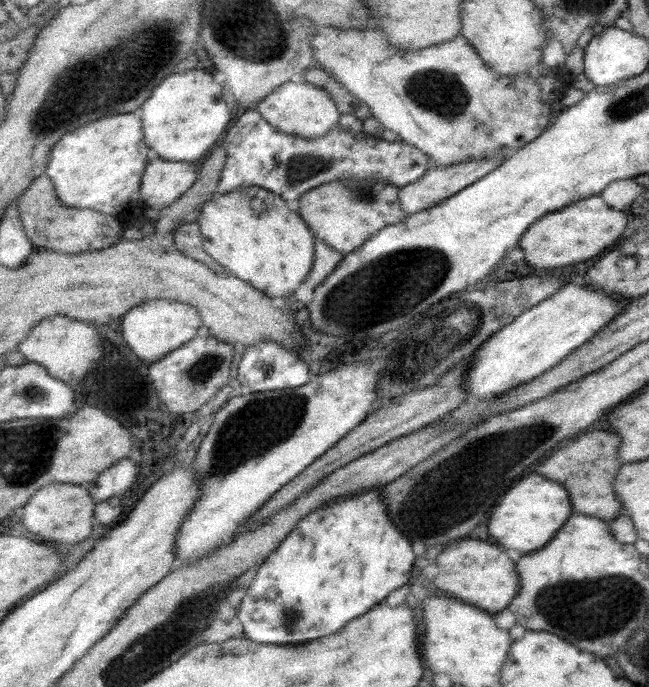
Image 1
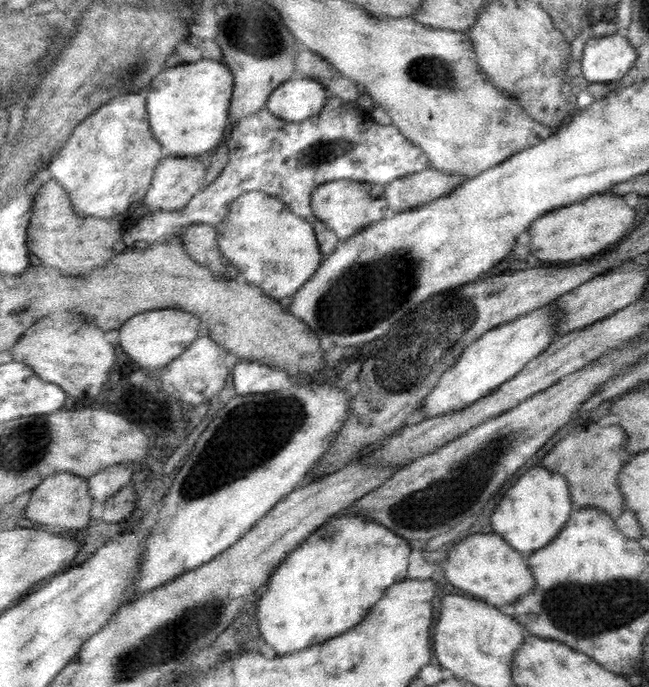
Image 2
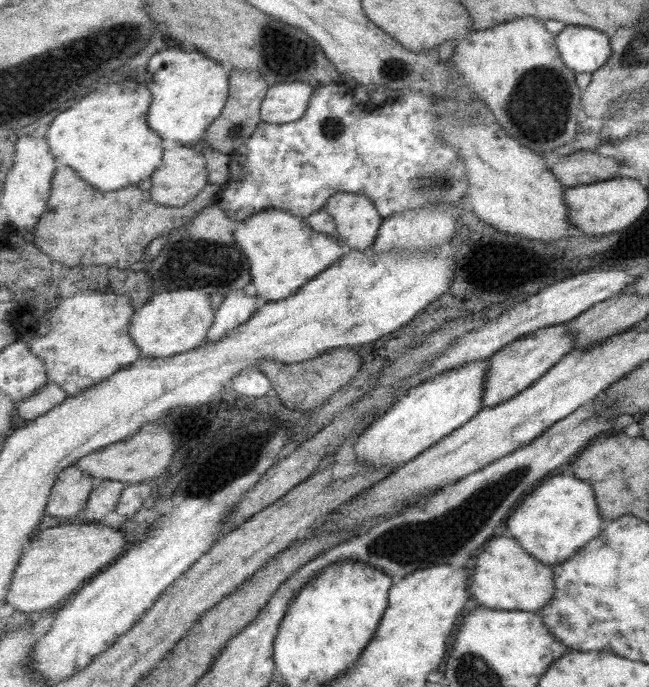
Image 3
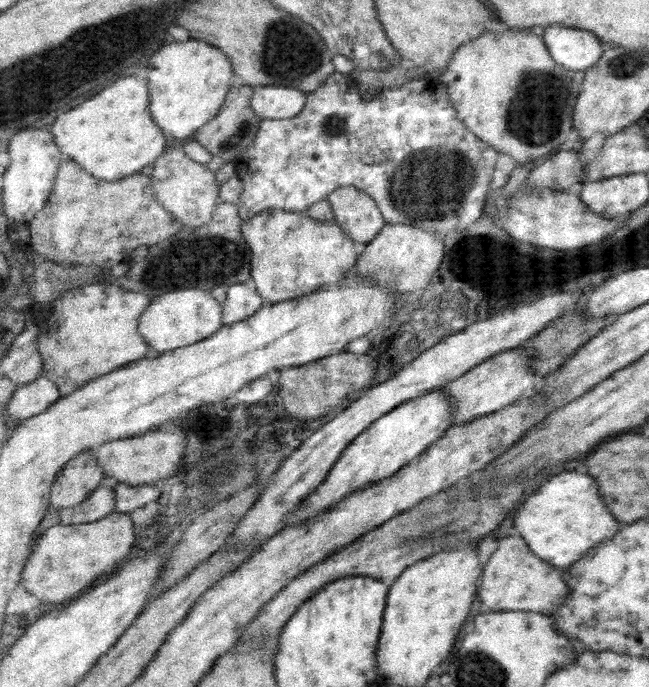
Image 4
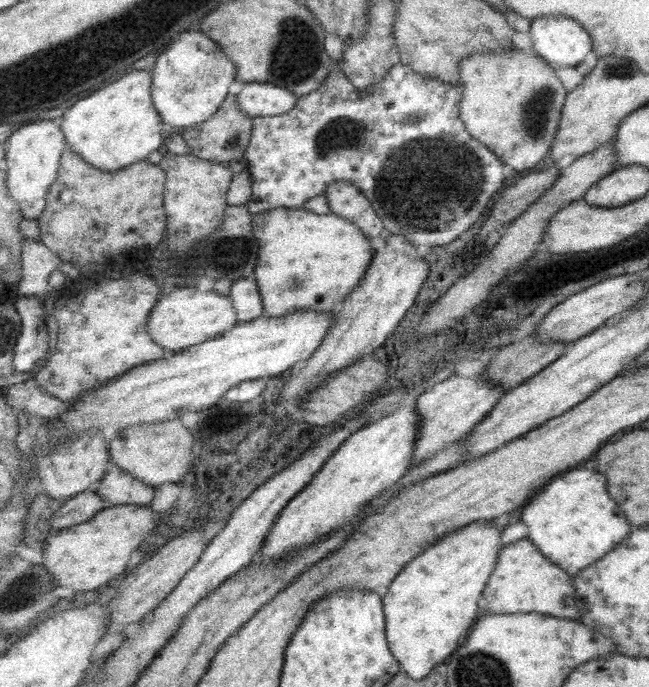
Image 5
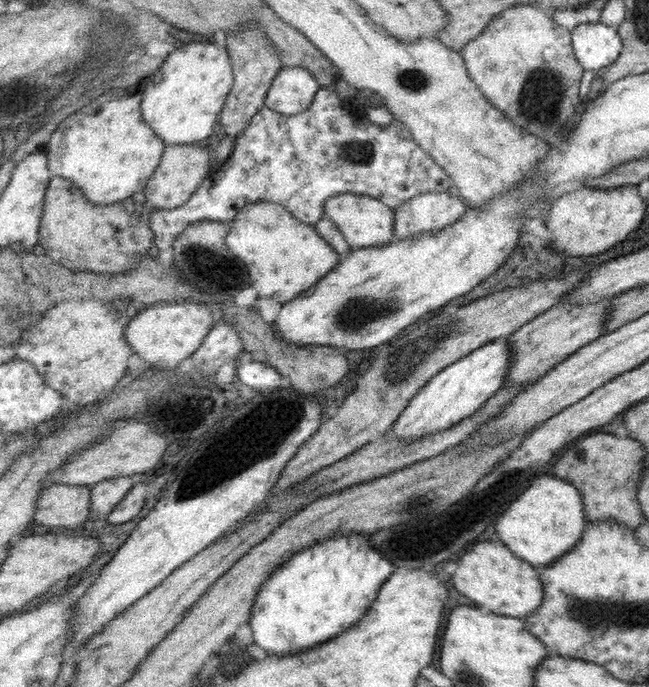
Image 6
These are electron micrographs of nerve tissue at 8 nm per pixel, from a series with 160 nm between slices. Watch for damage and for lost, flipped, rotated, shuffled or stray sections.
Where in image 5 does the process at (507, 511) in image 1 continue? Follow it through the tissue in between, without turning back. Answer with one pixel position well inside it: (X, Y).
(576, 523)

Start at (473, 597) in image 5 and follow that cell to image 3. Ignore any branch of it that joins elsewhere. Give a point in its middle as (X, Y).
(423, 611)

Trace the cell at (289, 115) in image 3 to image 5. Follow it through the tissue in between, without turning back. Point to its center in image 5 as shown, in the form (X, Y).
(257, 100)

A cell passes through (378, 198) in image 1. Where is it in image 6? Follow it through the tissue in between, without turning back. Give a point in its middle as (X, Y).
(367, 223)

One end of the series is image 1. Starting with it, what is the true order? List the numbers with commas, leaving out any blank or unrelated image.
1, 2, 6, 3, 4, 5

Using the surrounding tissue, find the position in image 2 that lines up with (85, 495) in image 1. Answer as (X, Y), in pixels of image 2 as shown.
(83, 490)

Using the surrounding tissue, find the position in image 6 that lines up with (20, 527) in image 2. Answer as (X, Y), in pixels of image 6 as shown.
(18, 536)

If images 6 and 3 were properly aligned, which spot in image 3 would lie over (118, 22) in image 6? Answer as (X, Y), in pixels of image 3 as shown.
(114, 24)

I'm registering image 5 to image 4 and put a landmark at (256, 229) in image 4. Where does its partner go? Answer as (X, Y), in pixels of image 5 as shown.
(256, 229)

